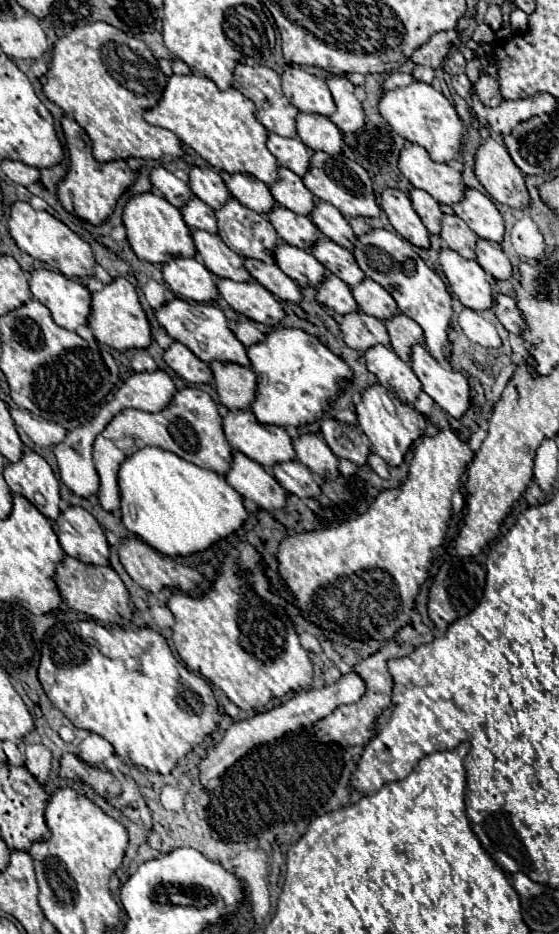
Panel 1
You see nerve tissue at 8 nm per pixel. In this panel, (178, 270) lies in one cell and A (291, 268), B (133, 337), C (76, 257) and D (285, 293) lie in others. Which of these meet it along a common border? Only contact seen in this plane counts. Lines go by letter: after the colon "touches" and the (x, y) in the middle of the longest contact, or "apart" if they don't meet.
A: apart
B: apart
C: apart
D: apart

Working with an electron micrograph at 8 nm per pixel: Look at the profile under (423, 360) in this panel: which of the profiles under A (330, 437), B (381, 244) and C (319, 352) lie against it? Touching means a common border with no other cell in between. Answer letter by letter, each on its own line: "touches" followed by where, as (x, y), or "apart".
A: apart
B: touches (431, 353)
C: apart

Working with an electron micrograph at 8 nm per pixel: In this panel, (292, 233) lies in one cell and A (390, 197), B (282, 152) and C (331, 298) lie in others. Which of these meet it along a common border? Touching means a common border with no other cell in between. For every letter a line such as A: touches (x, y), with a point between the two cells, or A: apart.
A: apart
B: apart
C: apart

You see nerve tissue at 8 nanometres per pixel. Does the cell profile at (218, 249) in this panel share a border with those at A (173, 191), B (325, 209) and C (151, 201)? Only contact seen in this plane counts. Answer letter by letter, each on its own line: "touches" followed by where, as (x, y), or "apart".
A: apart
B: apart
C: touches (193, 242)

